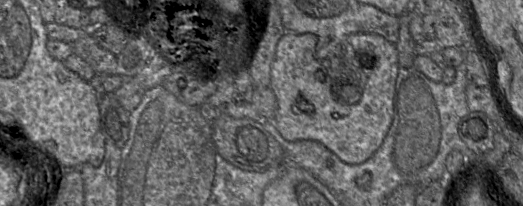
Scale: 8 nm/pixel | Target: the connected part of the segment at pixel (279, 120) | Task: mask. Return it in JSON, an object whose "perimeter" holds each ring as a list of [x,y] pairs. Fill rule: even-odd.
{"perimeter":[[[286,32],[278,41],[275,58],[271,65],[270,89],[277,99],[273,123],[287,141],[314,140],[323,144],[347,164],[361,164],[381,146],[393,121],[396,78],[399,70],[395,44],[378,34],[356,33],[348,36],[348,42],[357,53],[357,60],[364,68],[364,85],[357,104],[339,104],[334,100],[334,84],[323,65],[315,58],[317,36],[312,33]]]}

